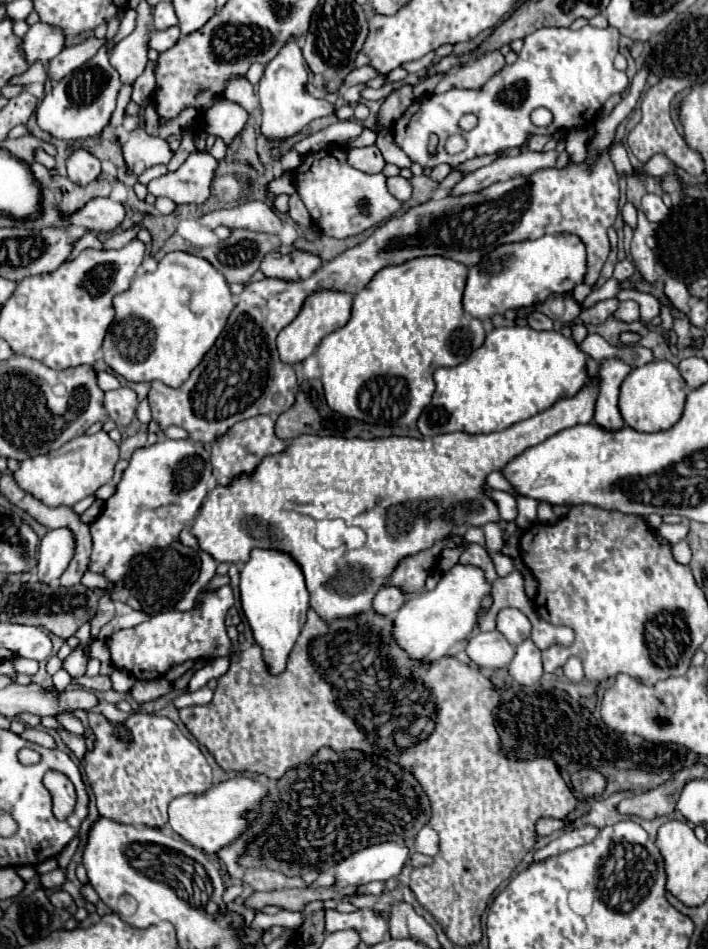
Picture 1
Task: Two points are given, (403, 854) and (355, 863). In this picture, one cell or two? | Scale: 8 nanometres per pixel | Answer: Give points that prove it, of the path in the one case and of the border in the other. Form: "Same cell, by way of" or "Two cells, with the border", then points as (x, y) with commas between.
Same cell, by way of (379, 854)

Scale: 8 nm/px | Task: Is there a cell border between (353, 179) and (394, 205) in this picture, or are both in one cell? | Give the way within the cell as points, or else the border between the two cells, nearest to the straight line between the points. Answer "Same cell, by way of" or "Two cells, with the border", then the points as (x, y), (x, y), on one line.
Same cell, by way of (375, 188)

